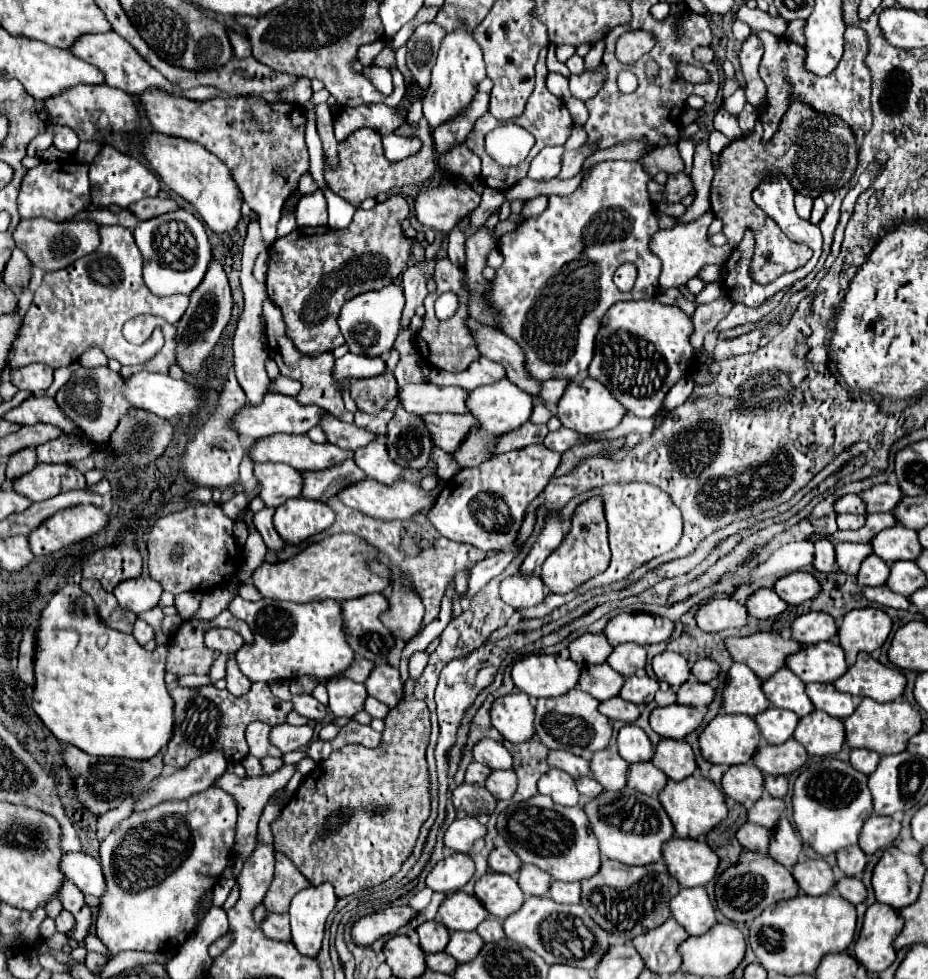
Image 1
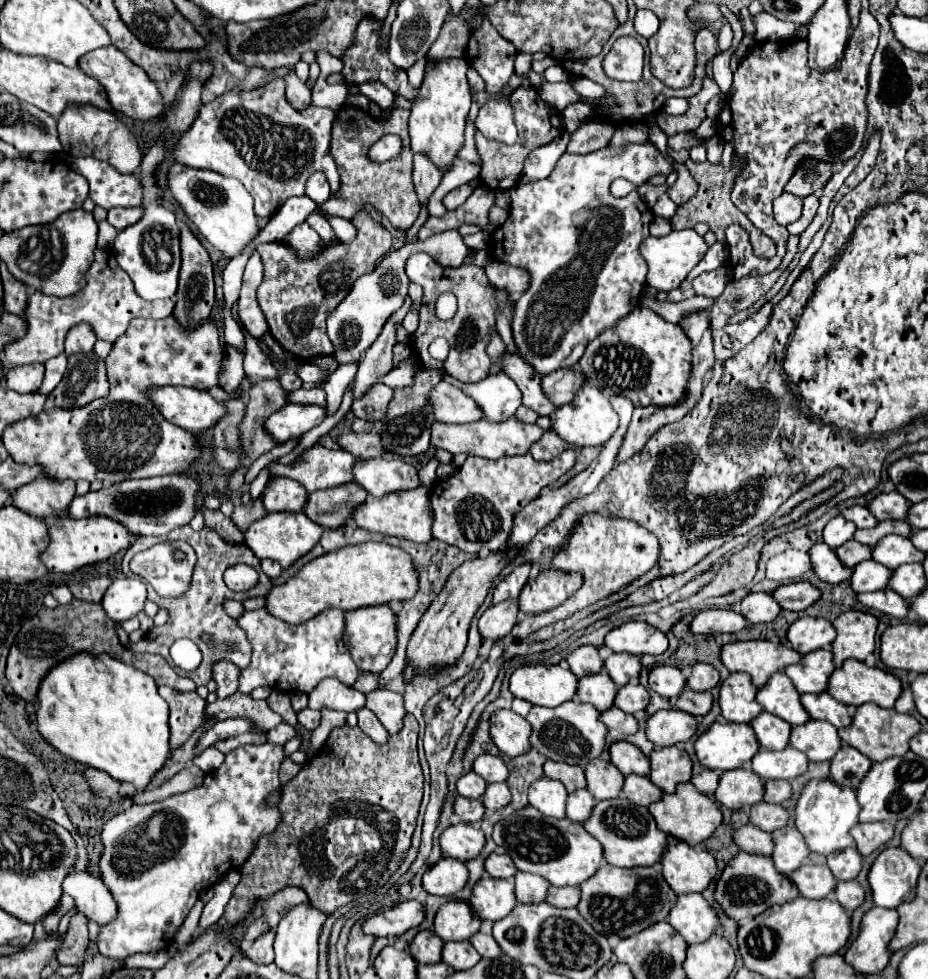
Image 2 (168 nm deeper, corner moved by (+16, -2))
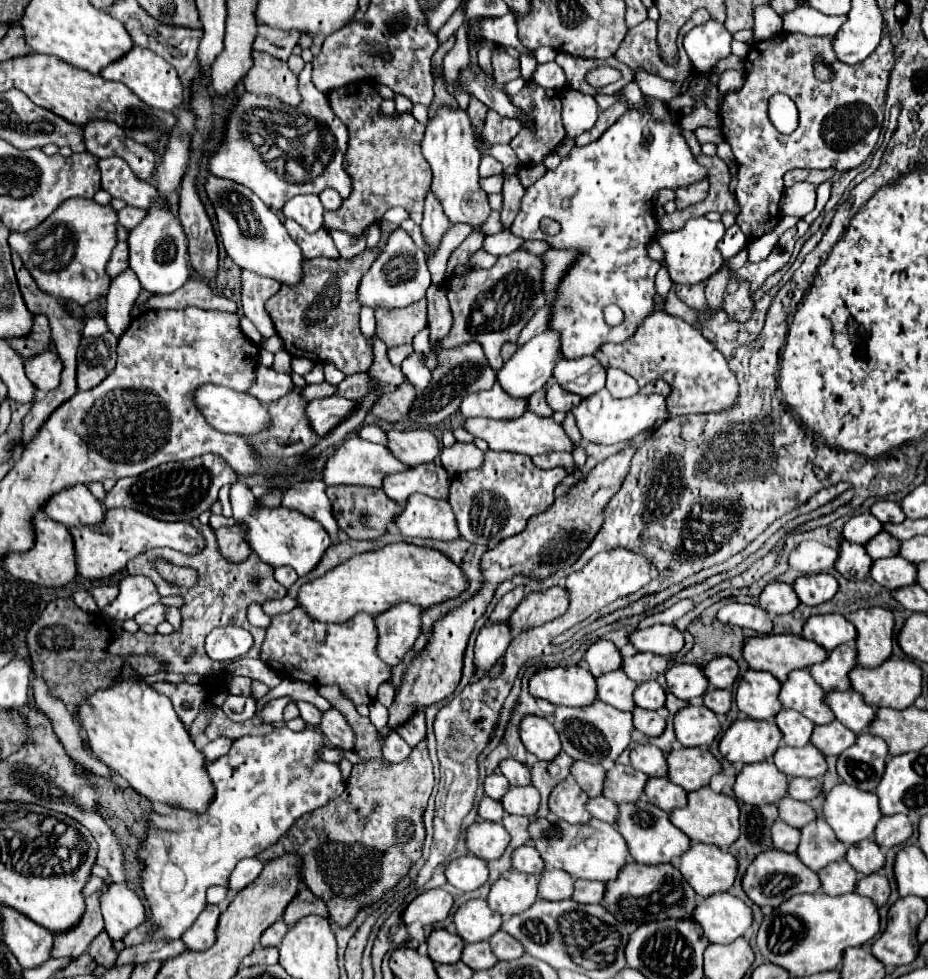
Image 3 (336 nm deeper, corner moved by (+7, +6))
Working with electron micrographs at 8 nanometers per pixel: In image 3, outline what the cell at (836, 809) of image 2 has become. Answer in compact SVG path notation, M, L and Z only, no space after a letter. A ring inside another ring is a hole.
M837 784L827 792L823 802L825 822L847 846L871 838L873 828L881 816L883 814L879 810L877 796L849 784Z

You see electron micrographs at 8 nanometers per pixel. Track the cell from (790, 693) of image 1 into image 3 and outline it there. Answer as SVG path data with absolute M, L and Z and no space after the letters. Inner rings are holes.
M793 670L787 682L781 684L779 700L783 708L793 708L807 716L813 724L829 724L835 720L833 712L823 704L825 692L809 676L809 670Z

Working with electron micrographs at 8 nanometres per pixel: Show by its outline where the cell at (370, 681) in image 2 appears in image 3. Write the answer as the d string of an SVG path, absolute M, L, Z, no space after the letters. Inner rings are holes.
M385 682L385 684L381 684L381 688L379 688L379 694L377 694L377 700L383 704L383 706L391 706L391 702L393 702L393 696L395 696L395 688L391 686L391 682Z

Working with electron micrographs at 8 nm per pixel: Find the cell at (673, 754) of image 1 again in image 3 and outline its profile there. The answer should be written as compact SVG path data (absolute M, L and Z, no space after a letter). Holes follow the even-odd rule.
M675 748L669 752L667 762L669 780L683 786L687 792L707 786L711 776L719 772L717 758L701 748Z

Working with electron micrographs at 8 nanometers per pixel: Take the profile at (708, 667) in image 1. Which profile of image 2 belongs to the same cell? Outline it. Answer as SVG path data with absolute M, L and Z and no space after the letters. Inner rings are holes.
M696 664L692 668L692 676L688 678L688 686L696 692L706 692L712 690L720 682L720 674L714 666L710 664Z

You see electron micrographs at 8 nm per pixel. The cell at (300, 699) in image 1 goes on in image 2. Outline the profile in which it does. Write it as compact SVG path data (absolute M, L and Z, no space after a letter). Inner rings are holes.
M310 708L298 712L298 724L302 724L310 732L316 730L320 726L320 712L318 710L310 710Z

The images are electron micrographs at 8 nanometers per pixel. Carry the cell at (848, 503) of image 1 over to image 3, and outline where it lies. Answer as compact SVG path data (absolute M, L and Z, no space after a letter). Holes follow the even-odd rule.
M879 500L879 502L875 502L875 504L869 508L869 512L871 512L881 524L885 524L885 522L895 522L895 524L899 524L899 522L905 520L905 514L903 514L901 506L895 504L895 502L889 502L889 500Z

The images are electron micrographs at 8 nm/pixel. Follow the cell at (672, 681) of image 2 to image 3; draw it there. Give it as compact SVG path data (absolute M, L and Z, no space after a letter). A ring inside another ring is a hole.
M675 664L665 672L665 680L669 690L681 698L681 700L691 700L695 696L703 696L709 682L705 680L705 674L701 668L695 664Z

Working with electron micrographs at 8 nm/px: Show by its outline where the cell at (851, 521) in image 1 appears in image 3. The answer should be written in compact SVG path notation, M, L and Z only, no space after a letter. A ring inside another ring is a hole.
M861 512L857 516L851 516L845 526L843 526L843 538L853 542L853 544L865 544L869 542L875 534L883 530L883 524L871 516L869 512Z

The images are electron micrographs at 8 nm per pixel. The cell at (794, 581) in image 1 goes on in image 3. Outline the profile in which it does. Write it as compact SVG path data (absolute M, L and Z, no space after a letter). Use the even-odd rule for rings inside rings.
M813 574L813 576L801 576L795 580L793 590L801 604L817 606L827 600L831 600L837 592L837 580L831 574Z

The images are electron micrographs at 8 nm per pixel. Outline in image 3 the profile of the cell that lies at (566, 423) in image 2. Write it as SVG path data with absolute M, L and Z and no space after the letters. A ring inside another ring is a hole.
M605 388L597 394L583 398L577 408L573 408L573 416L577 420L577 428L581 436L593 444L619 444L629 442L631 438L639 436L641 432L653 428L661 420L669 418L665 396L651 394L651 396L631 396L631 398L613 398Z

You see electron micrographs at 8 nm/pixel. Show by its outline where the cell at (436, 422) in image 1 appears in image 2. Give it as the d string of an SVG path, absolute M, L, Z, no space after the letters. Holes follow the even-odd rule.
M516 416L504 420L504 422L488 422L488 420L478 420L470 424L442 424L436 422L432 424L432 446L434 448L444 448L452 454L466 452L468 456L482 456L482 458L502 458L502 456L516 456L516 454L526 454L534 442L542 438L544 430L538 424L526 424L520 422Z

